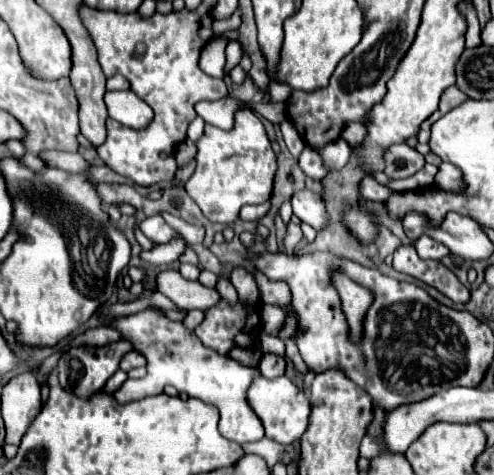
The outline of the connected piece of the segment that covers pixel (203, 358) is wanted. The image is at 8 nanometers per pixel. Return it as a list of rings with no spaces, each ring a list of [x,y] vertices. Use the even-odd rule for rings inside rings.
[[[151,307],[127,317],[115,317],[111,327],[147,359],[149,371],[147,379],[127,379],[127,383],[113,393],[117,401],[127,403],[157,395],[163,393],[165,385],[173,385],[179,393],[185,391],[189,397],[199,397],[207,403],[213,403],[221,413],[221,427],[225,427],[221,435],[229,441],[245,445],[263,439],[263,425],[245,397],[249,383],[255,375],[259,375],[257,369],[249,369],[233,357],[205,347],[191,329],[187,329],[181,321],[171,321],[159,307]]]

